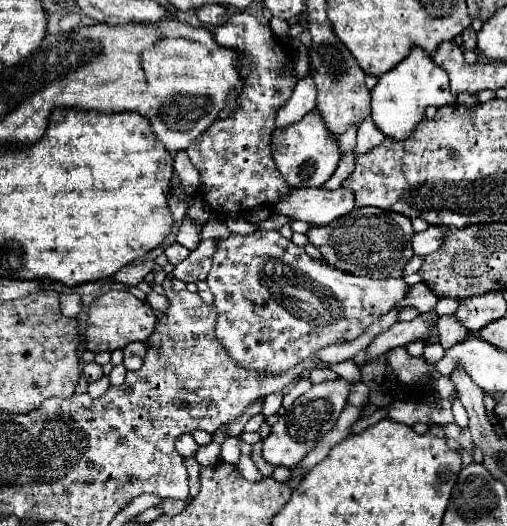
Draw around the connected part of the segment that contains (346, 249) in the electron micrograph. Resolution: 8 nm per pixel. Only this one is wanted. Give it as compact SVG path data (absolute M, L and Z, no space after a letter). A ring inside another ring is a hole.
M377 207L353 209L351 213L339 217L329 225L309 229L307 237L309 243L319 247L323 259L329 265L353 275L365 275L375 279L403 277L403 267L413 257L411 219L401 213L391 213Z

